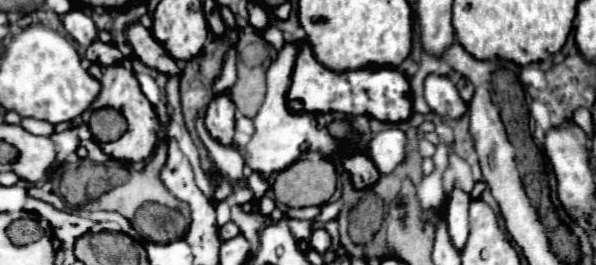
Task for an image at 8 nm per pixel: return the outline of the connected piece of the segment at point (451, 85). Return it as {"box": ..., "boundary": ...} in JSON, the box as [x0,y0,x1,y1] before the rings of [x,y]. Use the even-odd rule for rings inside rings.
{"box":[424,73,468,119],"boundary":[[[430,73],[424,79],[424,97],[430,109],[442,119],[462,117],[468,111],[468,105],[462,101],[456,83],[448,75]]]}

